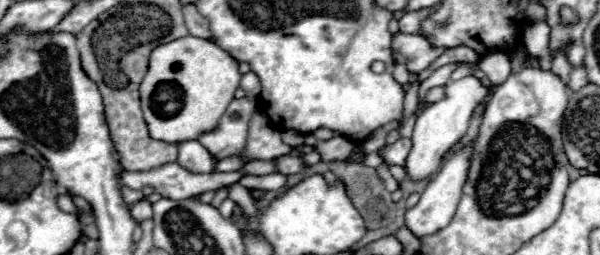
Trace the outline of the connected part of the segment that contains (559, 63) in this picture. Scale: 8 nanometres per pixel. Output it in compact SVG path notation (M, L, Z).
M560 48L560 50L554 54L554 64L552 64L554 74L558 74L564 82L568 82L568 72L570 72L570 68L572 68L572 66L570 66L566 54L564 54L564 48Z

